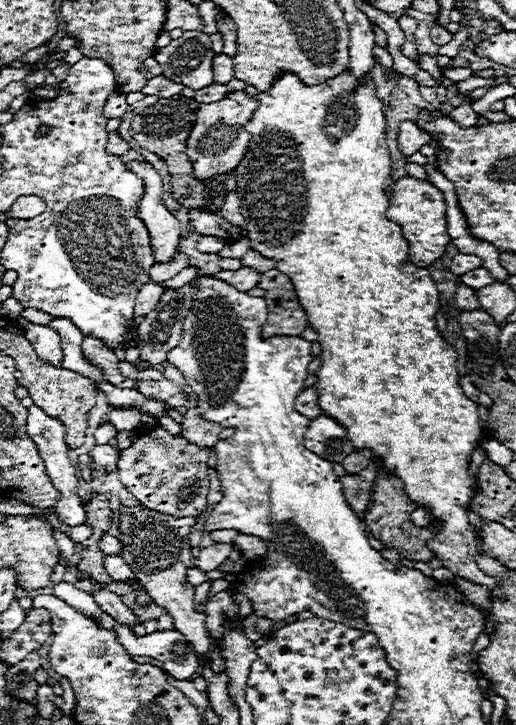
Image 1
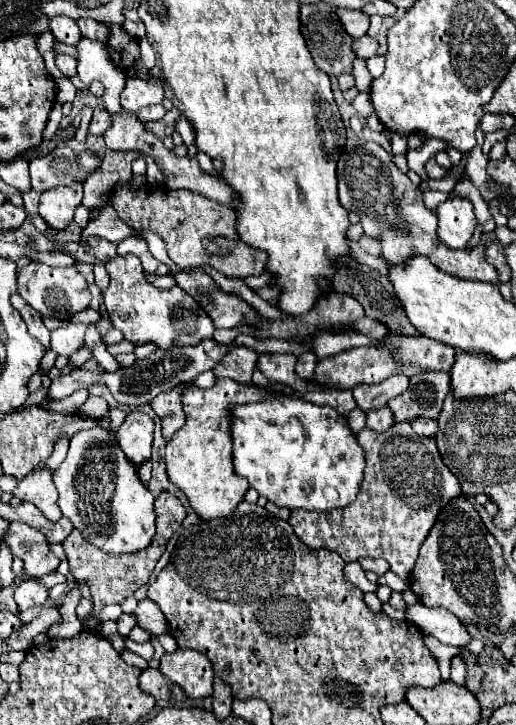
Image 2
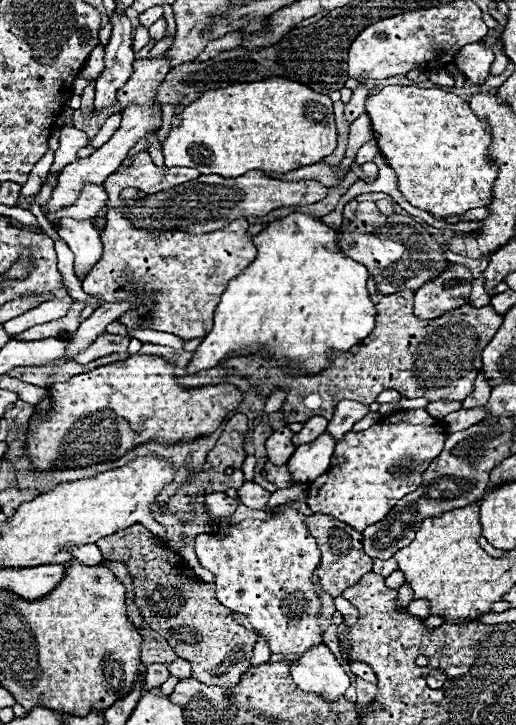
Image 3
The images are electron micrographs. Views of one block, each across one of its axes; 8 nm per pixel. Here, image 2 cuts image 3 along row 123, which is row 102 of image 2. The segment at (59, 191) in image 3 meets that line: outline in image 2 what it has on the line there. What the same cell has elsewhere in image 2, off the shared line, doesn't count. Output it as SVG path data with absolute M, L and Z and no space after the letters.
M148 74L148 78L128 78L126 88L122 90L122 108L128 112L138 112L144 106L160 104L164 98L164 86L156 80L156 76Z

